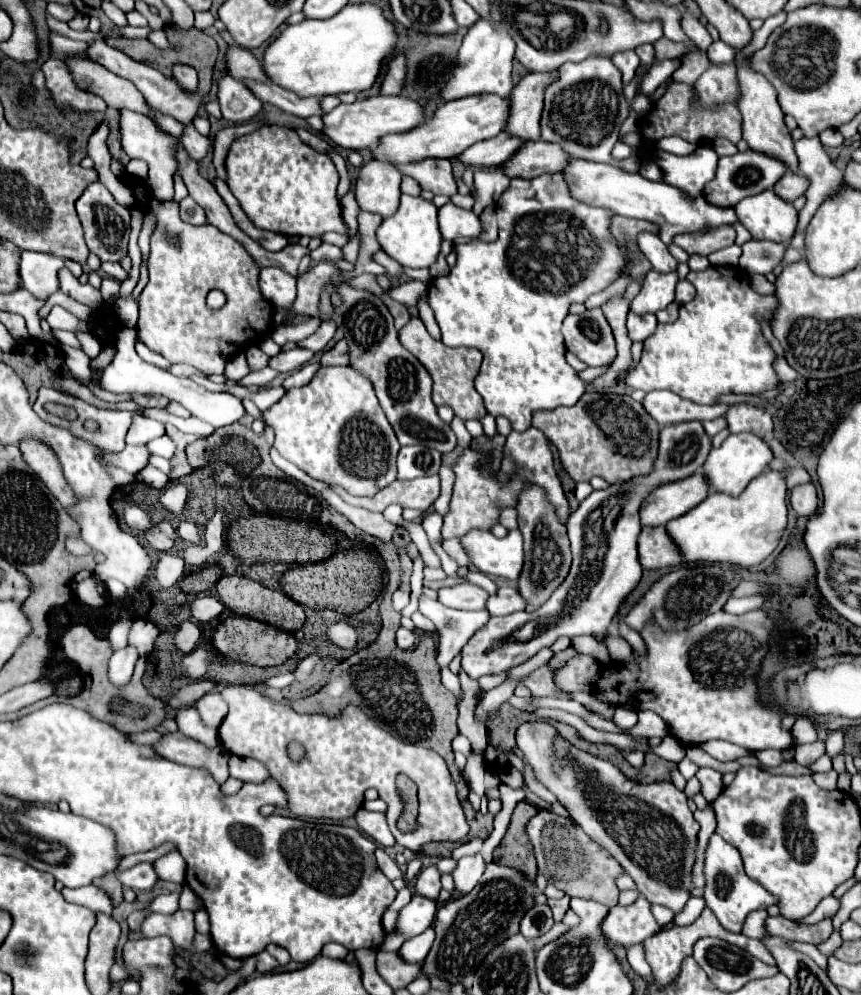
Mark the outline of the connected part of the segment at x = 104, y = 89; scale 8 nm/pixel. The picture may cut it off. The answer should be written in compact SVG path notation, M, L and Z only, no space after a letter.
M79 54L65 56L65 66L69 66L69 72L81 90L101 96L109 108L127 108L133 112L141 112L155 122L149 104L145 102L143 94L133 86L133 82L111 74L101 64L91 62L89 58Z

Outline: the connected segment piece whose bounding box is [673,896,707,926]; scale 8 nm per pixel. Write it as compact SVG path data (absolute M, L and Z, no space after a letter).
M691 898L689 902L687 902L687 906L685 906L685 910L683 912L679 912L679 914L675 914L675 918L673 918L673 924L675 926L685 926L685 924L691 924L701 912L703 912L703 908L705 908L707 904L705 904L705 900L703 898Z

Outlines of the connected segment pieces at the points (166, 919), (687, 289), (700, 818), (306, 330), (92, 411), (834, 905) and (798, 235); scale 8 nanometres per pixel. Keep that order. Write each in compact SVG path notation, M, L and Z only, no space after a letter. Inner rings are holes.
M177 910L167 916L165 914L147 914L141 924L141 930L147 938L169 936L175 946L193 954L193 936L195 936L193 912Z
M679 280L677 288L675 288L675 302L677 302L679 306L683 306L683 304L691 302L693 298L695 298L695 290L693 290L693 286L691 286L689 282Z
M709 806L705 810L696 810L695 818L697 818L697 822L700 825L697 852L705 852L707 844L709 844L709 838L715 832L715 818L713 818L713 812L709 810Z
M310 318L297 326L280 325L273 333L272 339L282 347L288 342L298 342L312 335L320 324L321 321L318 318Z
M39 388L39 394L37 394L37 400L35 400L35 404L33 404L33 410L37 412L37 416L41 418L41 420L45 420L47 424L53 424L53 426L59 426L59 428L65 428L65 430L69 430L73 436L77 436L77 438L81 438L81 440L85 440L85 442L89 442L89 444L93 444L95 448L99 448L101 452L105 452L105 454L117 454L117 452L121 452L123 448L125 448L125 434L127 434L127 430L129 430L129 426L131 426L131 422L133 422L133 416L135 414L141 414L141 412L117 412L117 410L97 410L97 408L93 408L93 406L89 406L87 402L83 402L83 400L79 400L79 398L75 398L75 396L67 396L67 394L63 394L63 392L59 392L59 390L49 390L49 388ZM45 402L57 402L57 404L65 404L65 406L71 406L71 408L75 408L77 410L77 420L63 420L63 418L57 418L57 416L51 416L51 414L47 414L45 412L45 408L43 408L43 404ZM85 420L101 420L101 430L99 432L87 432L85 428L83 428L83 424L85 424Z
M827 896L827 898L823 898L817 904L817 908L811 914L807 914L805 918L801 918L797 922L801 922L801 924L815 924L815 922L819 922L823 918L833 918L839 912L839 908L841 908L841 902L837 898L833 898L833 896Z
M817 136L797 140L795 152L799 158L799 172L809 180L809 188L805 190L807 204L799 212L799 224L797 224L795 236L791 238L791 246L795 246L797 250L803 250L805 248L805 236L803 236L805 226L809 224L817 206L827 196L831 196L833 192L837 192L841 188L843 174L831 162L831 158L827 156L827 152L825 152L825 148Z

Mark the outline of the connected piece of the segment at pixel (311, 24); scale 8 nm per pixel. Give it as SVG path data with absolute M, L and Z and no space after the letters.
M347 4L333 18L307 18L301 24L287 26L265 50L263 68L273 82L285 86L285 90L301 94L303 98L363 92L377 82L383 64L397 50L397 40L397 28L387 20L377 4Z

